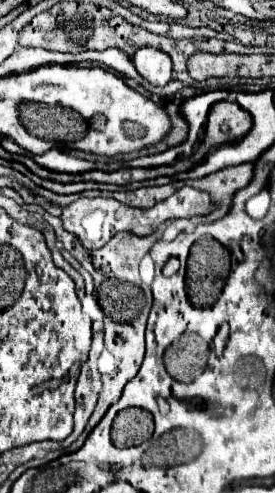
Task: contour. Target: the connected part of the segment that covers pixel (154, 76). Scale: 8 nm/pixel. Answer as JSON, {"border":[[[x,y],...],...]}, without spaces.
{"border":[[[142,47],[132,57],[136,71],[152,85],[166,85],[172,79],[172,61],[158,49]]]}

